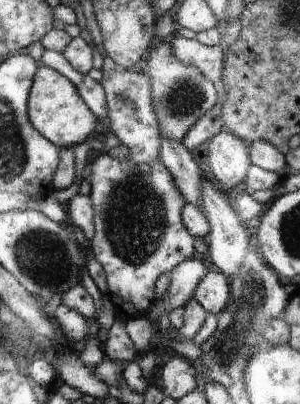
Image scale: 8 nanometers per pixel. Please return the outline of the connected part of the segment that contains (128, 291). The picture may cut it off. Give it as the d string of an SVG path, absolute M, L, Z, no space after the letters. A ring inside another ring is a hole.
M108 153L92 157L89 178L92 184L92 194L95 214L95 236L92 238L93 256L102 264L107 276L107 297L115 306L119 316L144 317L149 313L153 302L153 290L157 276L161 272L171 272L187 258L193 256L193 236L185 228L182 221L182 210L187 201L177 188L172 173L158 160L155 164L142 167L130 159L117 160Z

